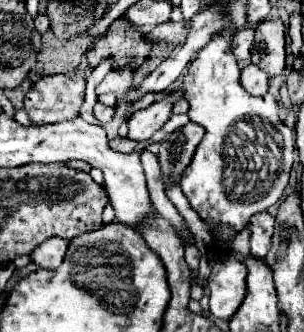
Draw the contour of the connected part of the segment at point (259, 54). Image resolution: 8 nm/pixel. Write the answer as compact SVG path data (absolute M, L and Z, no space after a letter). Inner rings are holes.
M280 18L262 20L256 26L256 40L252 50L252 64L262 68L268 76L280 76L286 70L284 22Z

